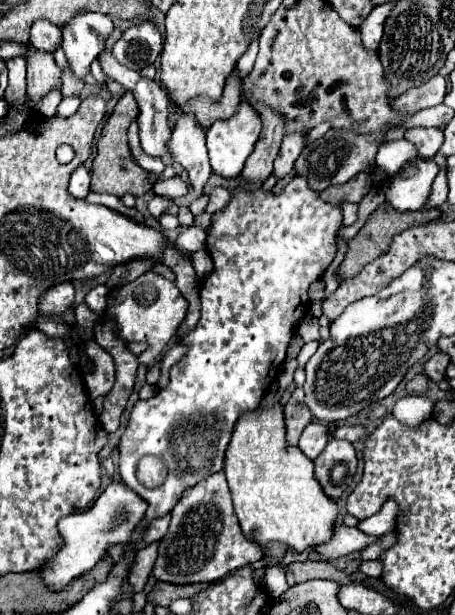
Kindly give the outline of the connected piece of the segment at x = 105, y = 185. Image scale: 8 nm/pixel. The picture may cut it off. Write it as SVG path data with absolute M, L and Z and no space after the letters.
M126 91L120 101L114 107L114 113L110 115L108 123L102 129L102 137L98 141L98 155L94 159L92 167L92 191L96 193L110 193L116 197L122 197L124 193L132 193L134 197L140 197L148 193L150 189L150 173L144 171L132 157L130 147L128 147L128 127L130 123L138 117L138 103L132 95L132 91Z

